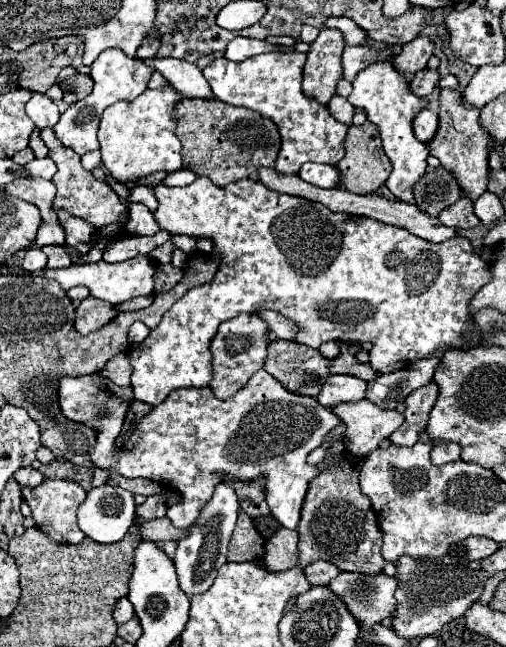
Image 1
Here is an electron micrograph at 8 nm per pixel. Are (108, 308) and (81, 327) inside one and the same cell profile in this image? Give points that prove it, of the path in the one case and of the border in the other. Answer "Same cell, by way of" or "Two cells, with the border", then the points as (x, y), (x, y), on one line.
Same cell, by way of (83, 327)

